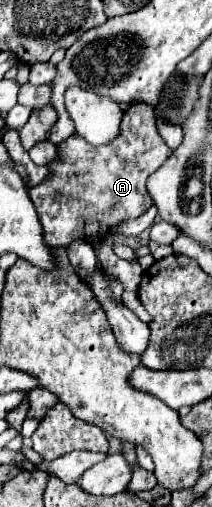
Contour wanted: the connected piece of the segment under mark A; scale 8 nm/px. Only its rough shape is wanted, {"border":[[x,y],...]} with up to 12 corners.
{"border":[[151,106],[115,142],[75,134],[29,192],[53,248],[107,238],[171,154]]}

